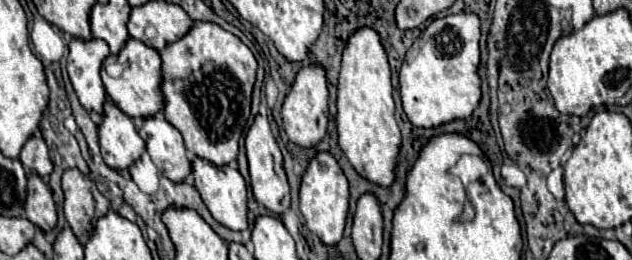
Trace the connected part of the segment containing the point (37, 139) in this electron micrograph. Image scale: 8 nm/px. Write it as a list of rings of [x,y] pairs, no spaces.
[[[34,134],[24,144],[24,148],[20,152],[20,162],[26,170],[36,170],[36,174],[40,174],[40,176],[52,172],[52,162],[50,162],[48,148],[46,148],[42,134]]]

